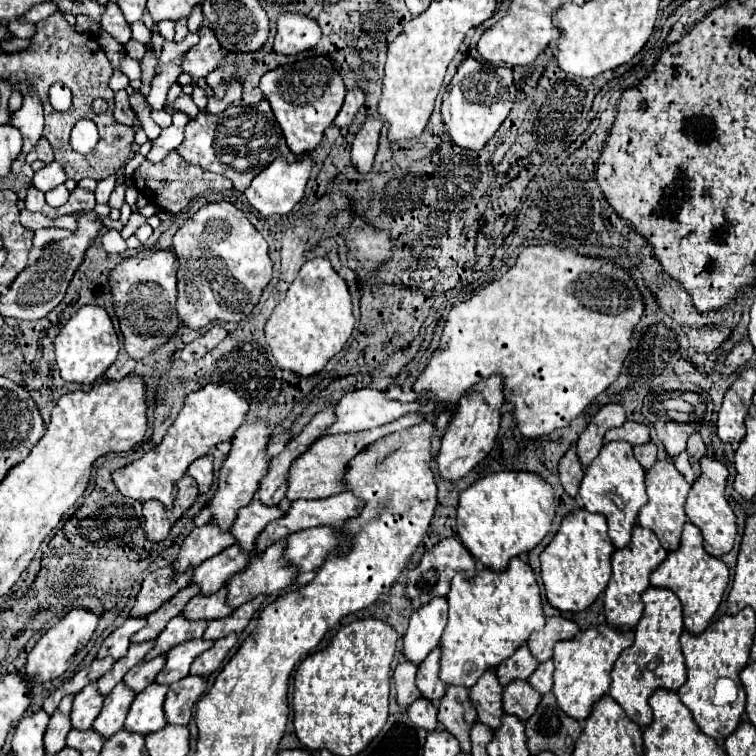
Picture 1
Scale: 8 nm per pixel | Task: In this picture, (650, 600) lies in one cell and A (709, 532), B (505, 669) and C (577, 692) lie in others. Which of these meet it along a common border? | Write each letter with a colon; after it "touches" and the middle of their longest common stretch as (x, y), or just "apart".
A: apart
B: apart
C: touches (616, 659)

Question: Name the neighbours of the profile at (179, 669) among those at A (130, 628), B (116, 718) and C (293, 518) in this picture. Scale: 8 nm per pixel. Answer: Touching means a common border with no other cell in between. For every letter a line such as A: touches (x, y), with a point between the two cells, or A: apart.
A: apart
B: apart
C: apart

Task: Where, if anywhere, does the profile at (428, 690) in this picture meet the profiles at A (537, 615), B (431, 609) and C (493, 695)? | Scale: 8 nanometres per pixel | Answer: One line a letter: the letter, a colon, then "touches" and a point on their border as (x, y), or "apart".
A: touches (438, 668)
B: touches (427, 655)
C: apart

